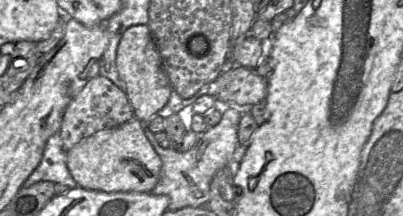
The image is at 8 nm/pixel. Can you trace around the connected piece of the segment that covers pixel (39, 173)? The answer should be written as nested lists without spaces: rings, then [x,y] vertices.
[[[59,132],[48,138],[39,165],[25,180],[22,187],[28,188],[41,181],[63,184],[70,189],[78,187],[66,165],[66,152]]]

